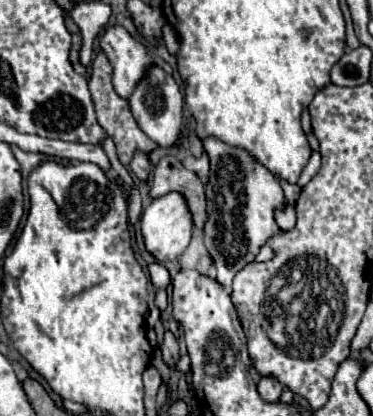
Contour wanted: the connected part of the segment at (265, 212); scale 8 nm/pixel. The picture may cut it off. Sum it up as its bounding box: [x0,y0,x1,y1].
[204,138,286,292]

